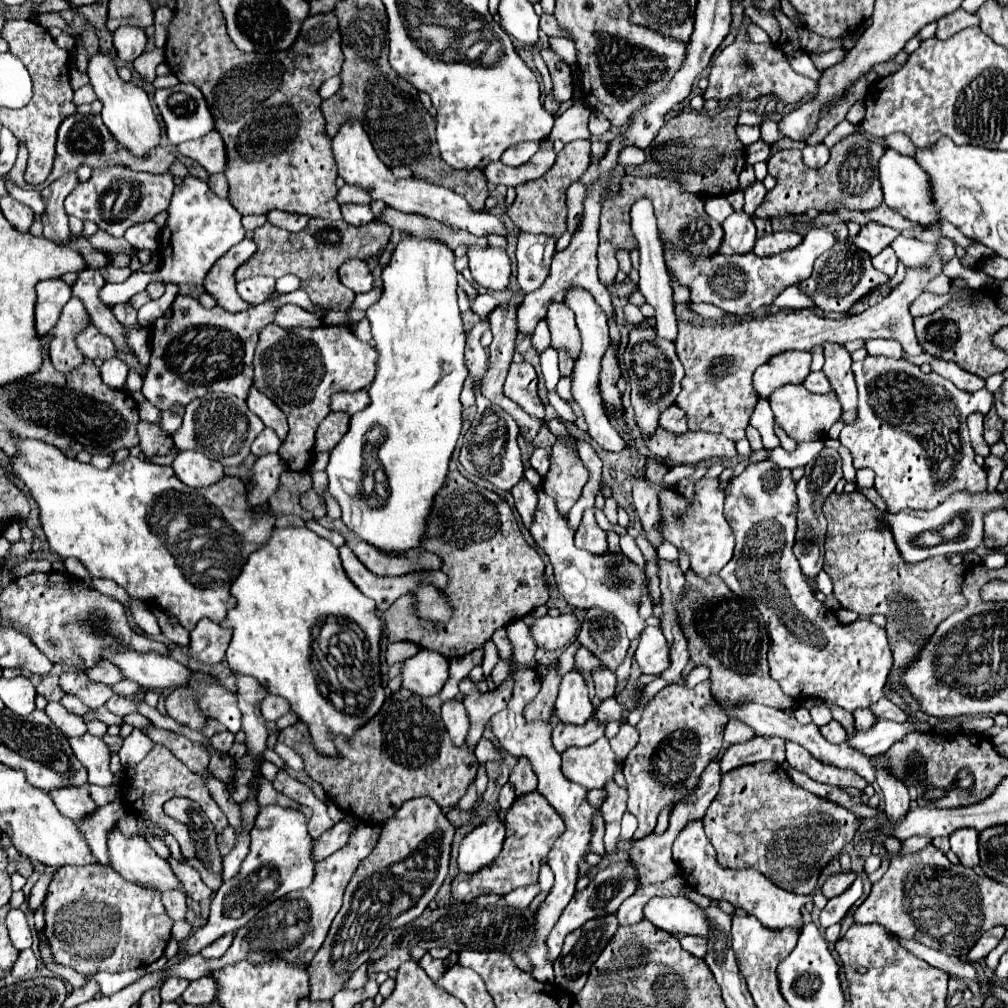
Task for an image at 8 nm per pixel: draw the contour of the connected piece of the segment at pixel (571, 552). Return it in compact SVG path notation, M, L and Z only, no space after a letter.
M538 488L538 510L534 516L534 524L530 528L534 542L546 552L550 564L554 566L554 578L560 594L574 608L602 608L614 614L628 630L628 638L634 640L646 628L646 622L640 618L638 608L644 596L644 586L648 586L646 570L636 566L626 554L612 554L610 550L602 556L594 556L592 552L578 550L574 546L574 532L568 528L568 520L560 516L556 502L546 496L544 488Z

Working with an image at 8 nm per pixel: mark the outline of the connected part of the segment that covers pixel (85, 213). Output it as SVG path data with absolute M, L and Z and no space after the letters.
M104 168L94 170L92 178L80 186L76 186L70 196L64 200L66 214L76 216L80 220L92 220L100 230L108 232L114 238L122 238L124 232L140 222L154 220L154 216L168 208L170 196L174 192L174 176L172 174L148 174L148 172L132 172L130 168Z

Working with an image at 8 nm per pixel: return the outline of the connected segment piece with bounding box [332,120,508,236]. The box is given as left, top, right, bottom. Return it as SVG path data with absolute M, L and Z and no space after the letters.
M348 120L338 130L338 134L332 138L332 148L334 148L334 156L336 156L336 164L338 164L338 174L344 178L344 182L362 188L364 192L370 194L372 200L382 200L400 212L422 214L422 216L434 218L446 226L468 230L474 236L490 236L490 234L506 236L508 234L508 230L500 218L496 218L484 210L482 212L472 210L472 206L466 202L464 196L460 196L444 186L428 184L418 178L396 178L392 174L392 170L386 164L382 164L382 160L374 152L372 144L358 120Z

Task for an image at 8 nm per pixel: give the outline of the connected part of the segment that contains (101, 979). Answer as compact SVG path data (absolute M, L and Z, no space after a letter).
M136 968L136 970L126 970L126 972L98 972L86 976L88 982L96 981L100 987L100 993L104 996L110 996L122 988L126 988L130 982L136 982L138 978L146 976L146 968Z

